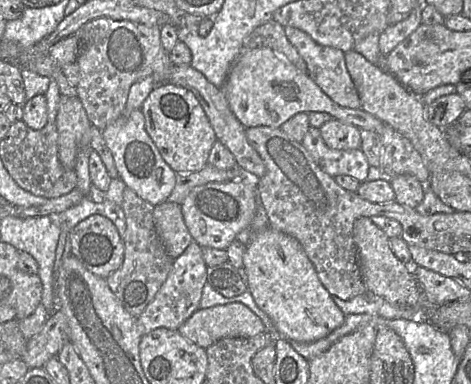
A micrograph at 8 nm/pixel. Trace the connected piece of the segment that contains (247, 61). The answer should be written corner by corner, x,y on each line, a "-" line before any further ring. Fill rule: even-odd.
270,48
253,49
238,57
220,89
225,94
234,115
245,128
280,128
287,120
301,112
325,112
333,119
377,134
385,125
379,118
362,109
342,107
335,103
306,71
299,70

